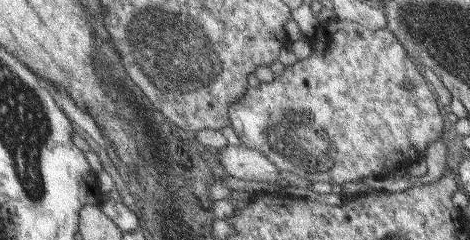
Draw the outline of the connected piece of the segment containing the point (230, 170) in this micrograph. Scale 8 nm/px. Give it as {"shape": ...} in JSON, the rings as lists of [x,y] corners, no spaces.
{"shape":[[[229,144],[219,149],[216,156],[226,176],[270,183],[281,180],[282,175],[275,164],[251,148]]]}

